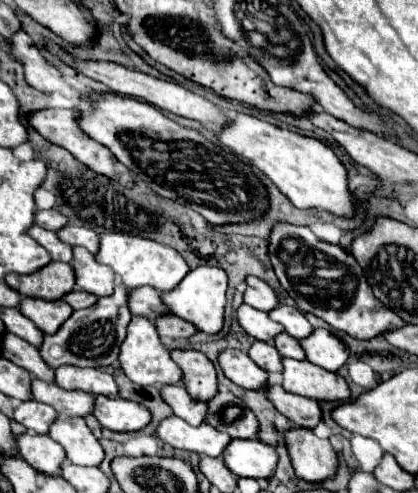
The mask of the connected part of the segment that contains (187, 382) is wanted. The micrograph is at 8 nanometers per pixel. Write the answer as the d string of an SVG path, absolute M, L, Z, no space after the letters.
M172 350L172 360L182 370L182 386L194 400L210 400L216 392L214 364L198 350Z

